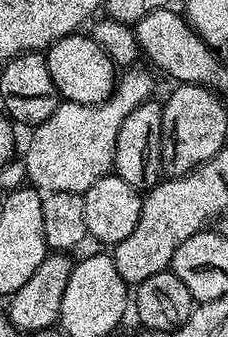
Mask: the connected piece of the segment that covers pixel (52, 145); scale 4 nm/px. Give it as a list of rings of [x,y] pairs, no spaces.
[[[127,69],[118,76],[115,91],[105,102],[101,104],[81,105],[80,103],[60,102],[59,108],[49,117],[49,121],[40,123],[30,132],[31,140],[27,143],[27,177],[30,186],[40,192],[48,191],[77,191],[85,192],[93,181],[108,174],[115,165],[115,146],[117,145],[117,133],[121,133],[121,125],[125,125],[125,117],[133,113],[133,109],[140,107],[142,103],[152,98],[151,90],[155,87],[155,79],[147,71],[140,69]]]

